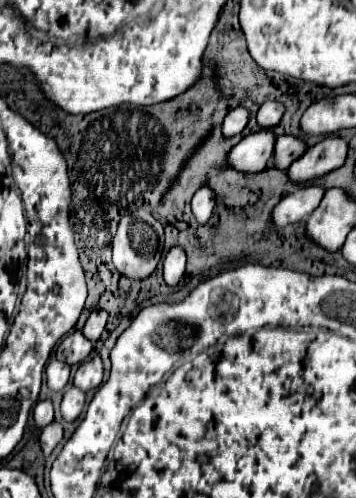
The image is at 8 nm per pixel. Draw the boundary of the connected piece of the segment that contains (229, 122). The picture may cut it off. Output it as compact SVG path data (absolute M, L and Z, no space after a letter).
M238 106L238 108L230 110L228 116L224 118L224 124L222 124L224 136L240 134L240 132L244 130L244 126L248 124L248 118L250 118L250 112L248 112L244 106Z

